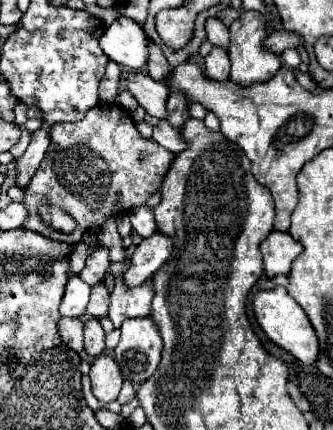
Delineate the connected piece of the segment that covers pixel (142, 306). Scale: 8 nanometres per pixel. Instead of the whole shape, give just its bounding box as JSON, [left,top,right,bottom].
[108,262,152,328]

